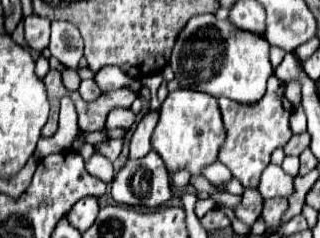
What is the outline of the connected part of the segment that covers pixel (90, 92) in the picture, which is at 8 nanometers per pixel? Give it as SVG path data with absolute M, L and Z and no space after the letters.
M83 79L78 90L82 98L87 102L96 100L102 94L93 79Z

